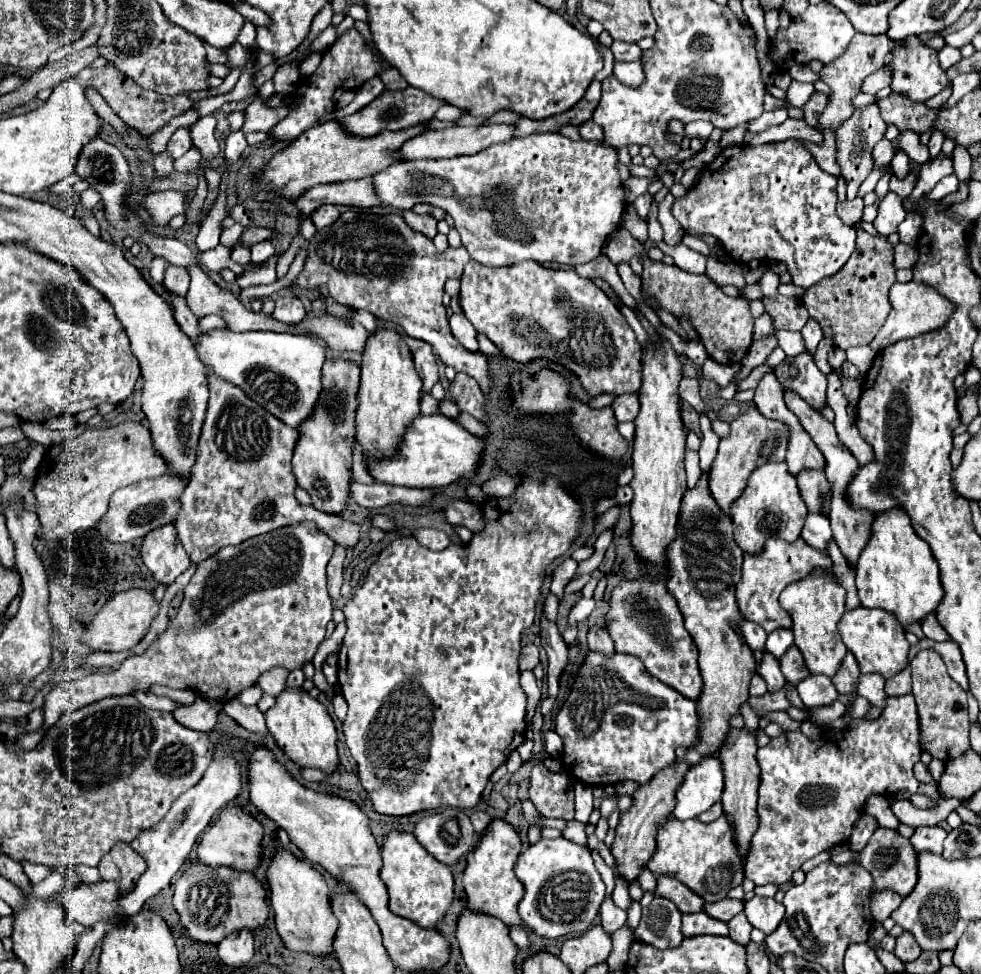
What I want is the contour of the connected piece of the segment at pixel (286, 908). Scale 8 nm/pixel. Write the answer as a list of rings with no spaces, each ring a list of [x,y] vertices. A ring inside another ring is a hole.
[[[274,849],[266,879],[270,885],[270,905],[274,909],[276,929],[284,945],[294,951],[310,951],[316,955],[332,953],[332,939],[336,935],[338,921],[330,911],[328,885],[322,873],[306,859],[298,859],[290,849]]]

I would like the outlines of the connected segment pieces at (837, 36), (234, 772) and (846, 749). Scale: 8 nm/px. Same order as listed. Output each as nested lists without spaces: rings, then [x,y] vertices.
[[[820,1],[818,5],[810,5],[804,15],[792,19],[792,25],[788,29],[778,29],[776,39],[770,41],[770,51],[788,47],[792,53],[800,51],[800,63],[808,63],[810,59],[818,59],[826,65],[844,53],[852,35],[854,35],[854,27],[848,21],[848,17],[844,13],[840,13],[840,9],[836,9],[828,1]]]
[[[230,747],[228,753],[224,753],[222,757],[216,757],[210,763],[210,767],[206,769],[206,773],[204,773],[204,777],[202,777],[202,781],[198,785],[194,785],[192,789],[188,789],[186,793],[182,793],[174,801],[170,813],[158,825],[154,825],[152,829],[140,833],[140,837],[136,837],[130,843],[142,855],[142,859],[148,863],[148,869],[138,879],[138,883],[136,883],[136,887],[132,891],[120,893],[118,907],[120,907],[120,911],[124,915],[138,913],[146,899],[158,895],[166,885],[170,885],[170,879],[180,869],[180,865],[186,861],[192,845],[196,843],[198,835],[206,829],[206,825],[210,823],[214,813],[218,813],[236,795],[240,795],[240,773],[242,773],[242,765],[234,759],[232,747]]]
[[[912,693],[890,697],[886,707],[878,719],[856,719],[844,717],[842,733],[826,733],[824,739],[810,741],[800,729],[782,733],[772,739],[770,745],[758,749],[760,763],[760,799],[758,799],[758,831],[750,841],[750,849],[746,853],[746,877],[754,881],[754,885],[784,885],[792,879],[792,873],[800,869],[800,865],[812,859],[816,853],[828,851],[838,843],[846,843],[852,831],[852,825],[862,817],[866,799],[874,795],[892,797],[900,791],[909,794],[922,793],[932,799],[939,799],[940,794],[935,781],[921,784],[916,781],[912,767],[920,761],[920,721],[916,715],[916,701]]]

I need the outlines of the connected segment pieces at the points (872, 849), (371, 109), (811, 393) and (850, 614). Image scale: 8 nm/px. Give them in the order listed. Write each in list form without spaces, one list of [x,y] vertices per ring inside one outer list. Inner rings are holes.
[[[878,827],[874,831],[868,845],[860,851],[860,865],[874,877],[874,891],[876,889],[892,889],[894,893],[900,893],[902,897],[906,897],[918,881],[916,851],[912,849],[910,841],[904,839],[902,835],[898,835],[898,831],[894,831],[894,829]]]
[[[406,87],[404,91],[384,91],[378,99],[374,99],[368,107],[364,107],[362,111],[358,111],[356,115],[352,117],[346,117],[346,119],[340,119],[344,123],[344,127],[358,135],[358,137],[372,137],[384,129],[388,131],[398,131],[398,129],[408,129],[408,127],[414,127],[414,125],[420,125],[420,123],[426,123],[434,117],[434,113],[446,105],[446,101],[440,101],[420,89],[414,89],[414,87]]]
[[[810,353],[786,357],[774,367],[774,375],[784,389],[798,393],[810,407],[818,409],[826,403],[826,375],[816,367]]]
[[[856,607],[842,615],[838,629],[844,645],[854,653],[862,673],[880,673],[888,679],[908,665],[910,643],[904,637],[904,629],[900,629],[900,621],[896,621],[892,613],[884,613],[884,609]]]

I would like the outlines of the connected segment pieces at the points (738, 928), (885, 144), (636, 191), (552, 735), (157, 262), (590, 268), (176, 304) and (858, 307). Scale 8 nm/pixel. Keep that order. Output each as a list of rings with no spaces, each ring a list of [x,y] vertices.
[[[738,913],[736,917],[732,917],[732,921],[728,921],[728,927],[730,927],[730,939],[734,939],[736,943],[746,945],[750,941],[750,933],[754,927],[748,923],[744,913]]]
[[[888,139],[878,141],[876,147],[874,147],[874,161],[876,161],[876,165],[890,163],[892,157],[894,157],[894,151],[896,151],[896,149],[900,149],[898,143],[892,143],[892,141],[888,141]]]
[[[630,177],[630,179],[626,179],[626,181],[624,181],[626,201],[632,203],[638,195],[642,195],[642,193],[648,191],[648,187],[650,187],[652,181],[658,181],[658,179],[660,179],[660,177]]]
[[[549,730],[544,735],[545,750],[550,757],[558,758],[563,751],[562,738],[554,731]]]
[[[154,257],[154,261],[152,261],[152,265],[150,265],[150,275],[152,275],[152,279],[156,281],[156,283],[162,283],[162,275],[164,275],[164,269],[168,267],[168,261],[164,261],[164,259],[156,259]]]
[[[598,255],[594,261],[584,263],[584,265],[576,265],[574,267],[578,275],[588,277],[588,279],[604,279],[606,283],[610,283],[616,289],[622,302],[630,307],[634,312],[638,312],[638,304],[636,300],[628,293],[620,275],[618,275],[618,267],[614,263],[608,261],[608,257]]]
[[[170,293],[170,303],[174,307],[174,319],[176,323],[180,325],[180,329],[190,337],[190,339],[196,339],[200,335],[200,329],[198,329],[198,319],[196,315],[188,309],[186,305],[186,299],[176,295],[176,293]]]
[[[858,225],[856,231],[858,241],[852,257],[848,259],[848,265],[844,265],[844,269],[840,269],[840,273],[836,273],[834,277],[806,289],[804,297],[804,307],[808,309],[810,317],[820,323],[824,335],[832,337],[836,347],[840,349],[868,345],[876,337],[890,313],[888,289],[896,283],[896,269],[892,265],[894,247],[886,239],[872,237]]]

